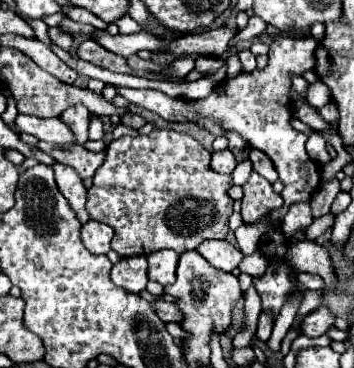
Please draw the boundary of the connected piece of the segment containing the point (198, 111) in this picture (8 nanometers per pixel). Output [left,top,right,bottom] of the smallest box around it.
[115,35,321,217]

